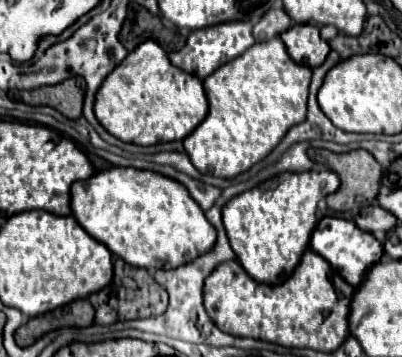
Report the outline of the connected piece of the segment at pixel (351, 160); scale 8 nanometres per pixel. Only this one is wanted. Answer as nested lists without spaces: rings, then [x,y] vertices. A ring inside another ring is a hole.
[[[364,149],[342,153],[342,155],[326,151],[324,161],[326,161],[328,169],[334,171],[340,177],[340,189],[326,197],[326,203],[328,203],[330,209],[334,209],[334,211],[350,211],[350,209],[354,209],[354,205],[358,209],[362,209],[362,207],[368,207],[368,205],[376,203],[376,195],[378,195],[380,179],[382,179],[382,167],[372,157],[372,153],[368,153]]]

